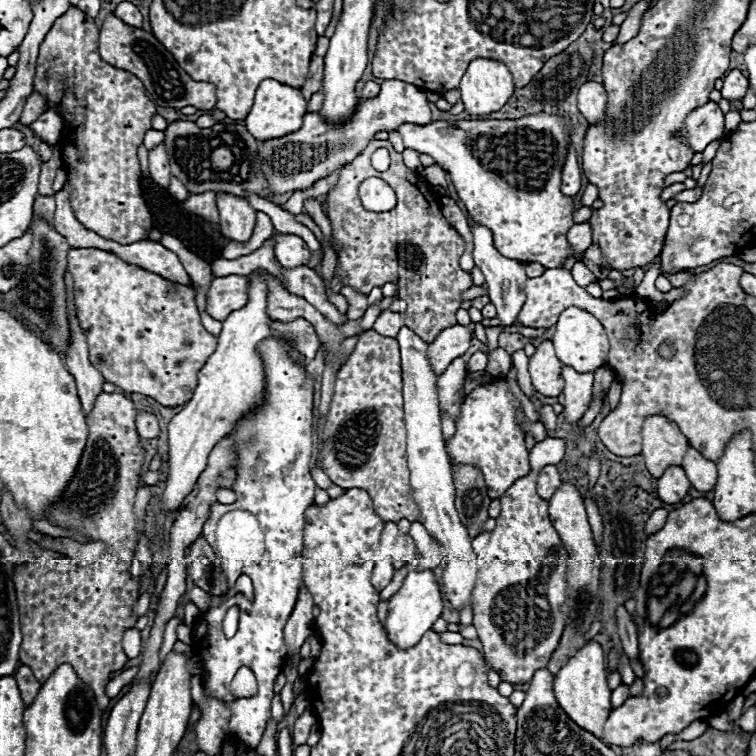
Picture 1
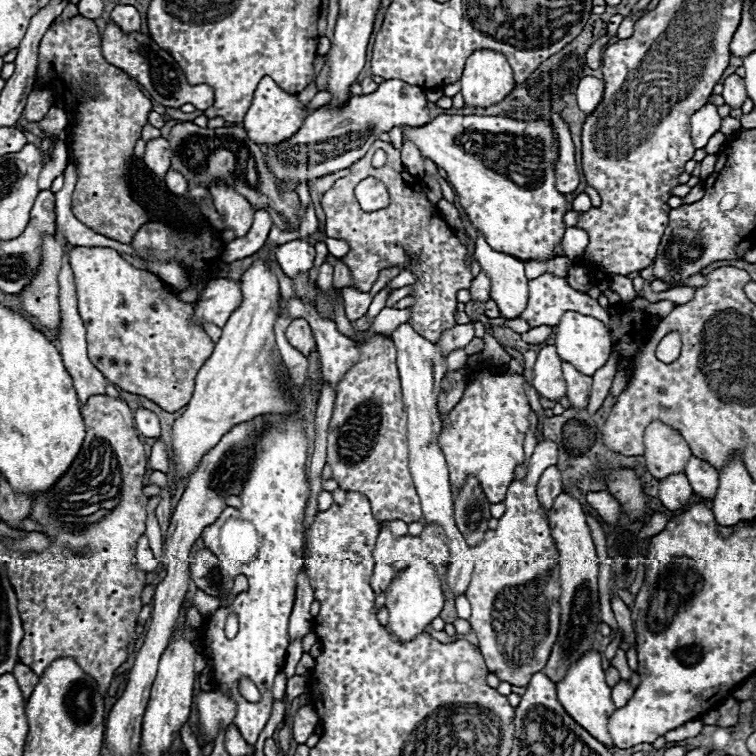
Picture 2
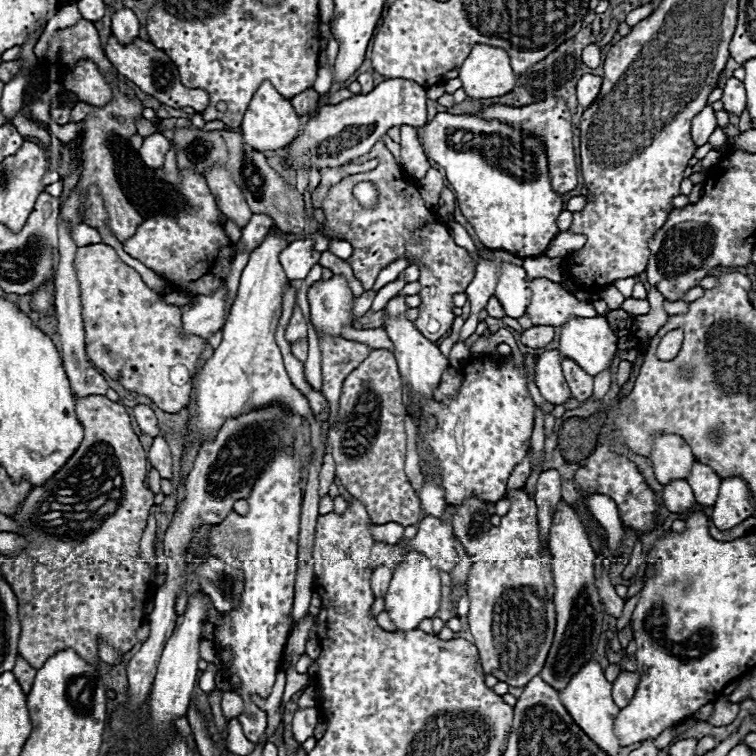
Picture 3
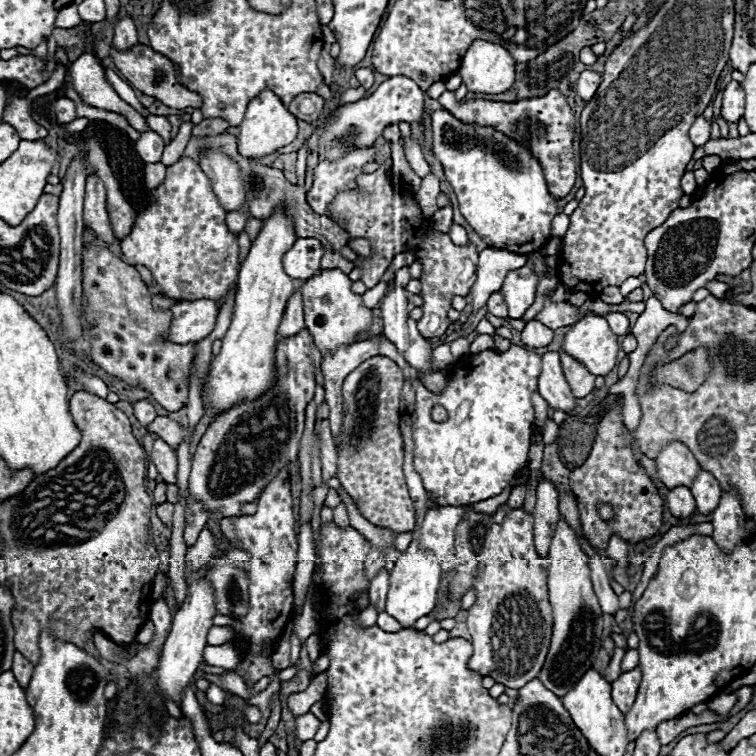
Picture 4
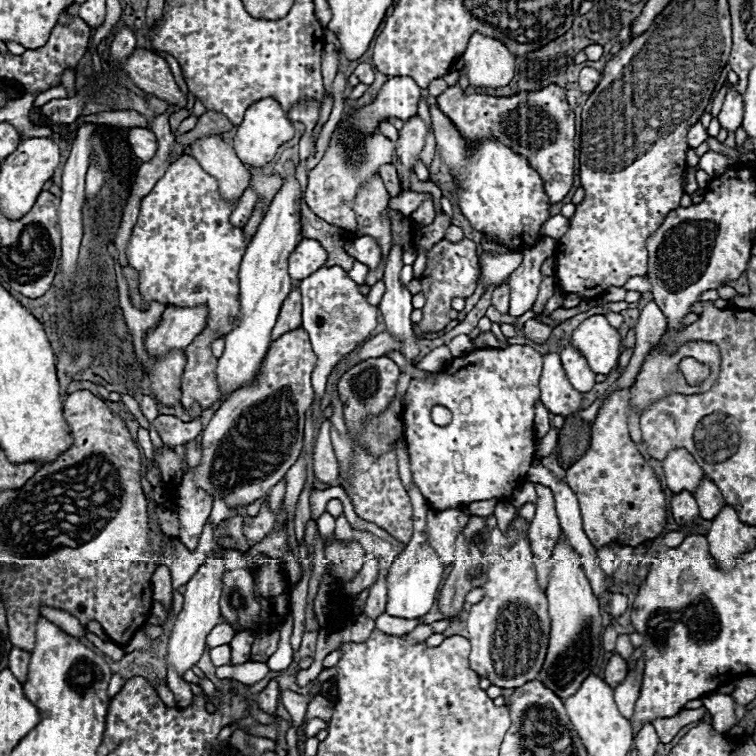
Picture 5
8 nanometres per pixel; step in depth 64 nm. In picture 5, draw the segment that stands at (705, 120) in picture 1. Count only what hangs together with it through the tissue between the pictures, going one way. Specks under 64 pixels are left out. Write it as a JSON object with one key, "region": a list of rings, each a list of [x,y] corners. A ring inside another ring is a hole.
{"region":[[[700,122],[694,124],[694,126],[690,128],[690,132],[688,132],[688,144],[690,144],[692,148],[700,146],[706,138],[708,138],[708,134],[706,134],[706,130],[704,130],[704,126],[702,126]]]}

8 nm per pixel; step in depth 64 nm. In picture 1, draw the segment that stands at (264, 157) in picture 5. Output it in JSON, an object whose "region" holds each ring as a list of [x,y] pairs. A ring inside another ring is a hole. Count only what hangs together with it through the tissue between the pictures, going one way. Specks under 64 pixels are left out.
{"region":[[[266,78],[260,82],[258,90],[256,90],[256,98],[254,98],[254,106],[250,108],[250,114],[246,116],[246,128],[248,132],[264,142],[264,140],[274,140],[274,138],[282,138],[290,132],[296,132],[302,126],[302,118],[306,114],[306,100],[302,98],[302,92],[298,88],[290,88],[284,86],[272,78]]]}

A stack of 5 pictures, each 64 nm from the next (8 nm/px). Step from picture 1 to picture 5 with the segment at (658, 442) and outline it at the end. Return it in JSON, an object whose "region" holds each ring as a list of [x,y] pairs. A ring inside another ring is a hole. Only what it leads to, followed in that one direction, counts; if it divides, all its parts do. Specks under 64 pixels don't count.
{"region":[[[686,450],[670,452],[662,460],[662,464],[664,464],[666,484],[674,494],[680,494],[680,492],[694,494],[698,490],[700,482],[706,478],[704,470],[696,464],[692,454],[688,454]]]}

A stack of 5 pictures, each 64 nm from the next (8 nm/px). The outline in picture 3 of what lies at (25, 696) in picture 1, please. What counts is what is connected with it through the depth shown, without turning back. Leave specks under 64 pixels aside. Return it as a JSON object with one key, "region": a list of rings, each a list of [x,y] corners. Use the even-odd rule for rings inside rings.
{"region":[[[16,658],[16,666],[14,666],[14,676],[16,676],[16,680],[20,682],[20,686],[22,686],[22,690],[28,694],[30,692],[30,688],[32,688],[32,682],[34,682],[34,676],[36,676],[36,670],[24,660],[24,658]]]}

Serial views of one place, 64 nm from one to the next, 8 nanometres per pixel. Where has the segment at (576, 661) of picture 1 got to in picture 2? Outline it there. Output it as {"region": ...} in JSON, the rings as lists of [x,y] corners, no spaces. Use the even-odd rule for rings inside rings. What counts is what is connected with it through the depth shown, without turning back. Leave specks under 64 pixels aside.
{"region":[[[590,650],[586,656],[582,656],[582,660],[578,660],[578,664],[574,664],[574,668],[570,668],[570,672],[566,674],[566,680],[562,680],[562,684],[556,686],[558,690],[558,700],[562,702],[562,706],[566,708],[566,712],[586,730],[590,732],[598,742],[602,742],[608,750],[614,748],[610,732],[608,732],[608,720],[614,714],[616,706],[610,700],[610,686],[606,684],[604,678],[604,670],[600,664],[600,654]]]}

